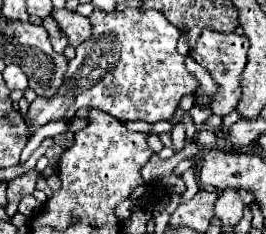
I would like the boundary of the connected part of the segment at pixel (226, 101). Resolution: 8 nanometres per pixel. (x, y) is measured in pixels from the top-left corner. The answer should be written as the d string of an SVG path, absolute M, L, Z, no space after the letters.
M204 31L192 49L194 59L210 71L214 81L220 85L220 93L216 93L216 99L212 103L212 111L220 117L234 111L238 99L240 99L240 75L246 65L246 51L248 51L248 37L238 33L216 33L216 31Z

